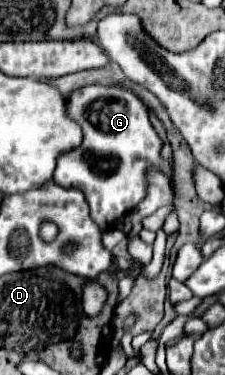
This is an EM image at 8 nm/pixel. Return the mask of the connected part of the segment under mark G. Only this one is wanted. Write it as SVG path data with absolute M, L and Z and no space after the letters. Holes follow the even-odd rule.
M93 84L93 86L85 86L85 88L75 90L67 98L65 106L67 106L67 116L81 126L83 142L81 142L79 148L63 152L57 158L57 168L55 168L53 180L55 180L55 184L59 184L63 188L81 188L87 202L89 202L93 222L103 232L111 230L111 228L115 228L115 222L125 216L125 212L131 212L145 198L145 190L147 190L145 168L149 168L153 164L161 164L161 156L159 156L161 140L159 140L159 136L155 134L155 130L149 122L147 108L143 106L143 102L139 104L139 98L131 90L125 90L125 88L119 88L119 86ZM107 158L111 160L111 164L103 166L101 172L95 170L95 166L97 166L95 162L107 160Z

